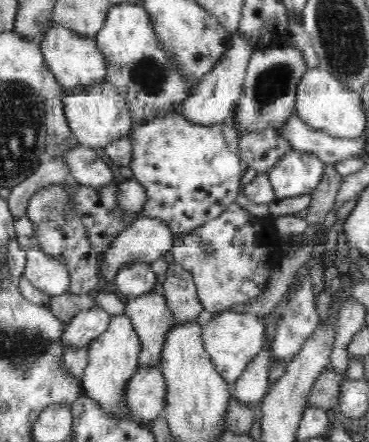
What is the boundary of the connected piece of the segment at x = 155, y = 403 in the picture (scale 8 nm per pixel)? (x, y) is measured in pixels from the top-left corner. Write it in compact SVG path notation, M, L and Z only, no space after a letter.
M159 365L139 368L127 386L127 403L136 422L157 419L166 406L167 384Z

